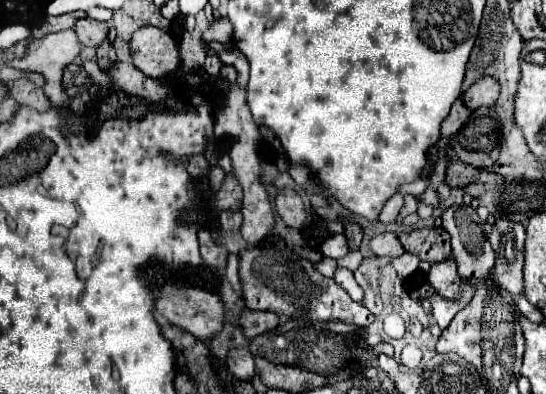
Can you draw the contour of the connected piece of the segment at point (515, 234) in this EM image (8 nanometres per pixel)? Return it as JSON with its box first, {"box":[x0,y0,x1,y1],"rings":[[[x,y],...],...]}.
{"box":[488,217,524,295],"rings":[[[498,217],[488,235],[492,249],[496,251],[496,267],[492,281],[504,291],[516,295],[522,293],[522,265],[524,265],[524,225],[510,221],[508,217]]]}

